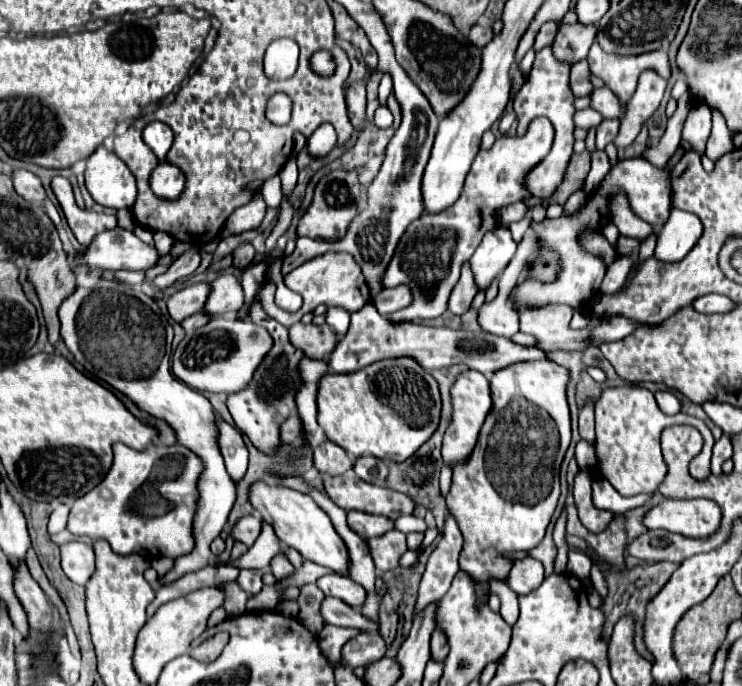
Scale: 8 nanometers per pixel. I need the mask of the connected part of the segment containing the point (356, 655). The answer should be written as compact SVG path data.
M361 632L353 640L349 640L343 650L345 664L351 668L357 668L357 666L367 668L369 664L381 660L385 652L387 652L387 646L381 634L369 634L369 632Z

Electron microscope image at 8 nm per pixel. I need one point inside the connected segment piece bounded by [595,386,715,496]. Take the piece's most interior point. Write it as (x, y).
(629, 422)

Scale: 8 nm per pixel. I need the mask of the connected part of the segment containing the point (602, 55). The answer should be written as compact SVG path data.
M597 42L589 50L589 66L593 76L599 76L617 96L623 98L623 102L633 96L637 88L637 78L643 70L653 70L665 80L671 74L667 50L653 50L639 56L621 56L601 50Z

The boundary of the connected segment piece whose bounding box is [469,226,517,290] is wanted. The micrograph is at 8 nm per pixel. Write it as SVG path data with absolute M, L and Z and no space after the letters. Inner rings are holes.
M501 226L483 238L481 246L477 248L477 254L473 254L473 258L469 260L469 268L475 276L477 290L489 288L489 284L505 270L515 250L517 244L513 242L509 230Z

